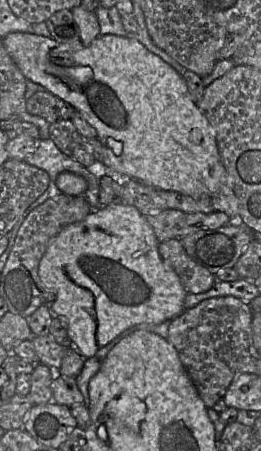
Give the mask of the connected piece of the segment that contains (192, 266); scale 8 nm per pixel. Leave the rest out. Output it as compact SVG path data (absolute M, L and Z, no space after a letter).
M173 238L159 242L158 251L162 259L178 275L187 293L205 292L214 284L215 275L188 255L180 239Z

